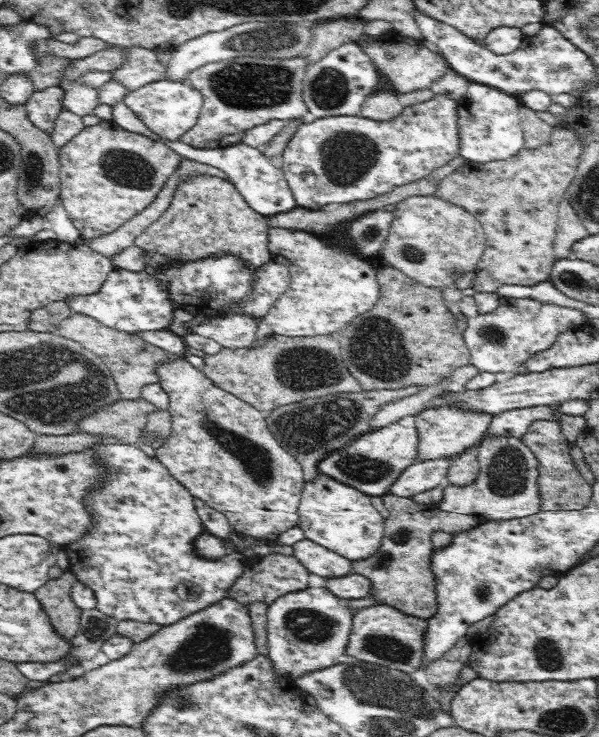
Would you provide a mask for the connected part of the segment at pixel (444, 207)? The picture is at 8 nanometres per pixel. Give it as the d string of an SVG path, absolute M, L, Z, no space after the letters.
M414 195L400 199L394 208L394 221L391 222L388 238L380 252L386 265L401 270L406 276L424 286L439 287L444 305L454 314L461 312L460 300L464 297L462 290L456 287L456 280L466 272L476 270L480 257L486 248L486 235L481 222L468 210L454 205L442 197L434 195Z

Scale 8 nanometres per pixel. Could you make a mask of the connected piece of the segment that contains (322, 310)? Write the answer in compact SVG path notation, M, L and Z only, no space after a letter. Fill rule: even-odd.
M271 227L268 229L267 237L268 250L272 255L271 260L279 260L284 266L287 266L291 280L288 290L269 308L268 314L263 316L273 334L289 337L335 336L357 316L372 310L381 298L380 285L376 280L377 270L368 263L368 260L360 258L352 251L328 244L308 231L290 227Z

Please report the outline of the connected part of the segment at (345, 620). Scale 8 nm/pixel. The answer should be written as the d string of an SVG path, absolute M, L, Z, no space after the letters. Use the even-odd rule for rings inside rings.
M308 587L280 595L269 604L267 610L272 675L296 681L314 670L340 664L340 656L347 655L345 646L352 632L352 618L356 610L350 607L346 600L329 592L328 587Z

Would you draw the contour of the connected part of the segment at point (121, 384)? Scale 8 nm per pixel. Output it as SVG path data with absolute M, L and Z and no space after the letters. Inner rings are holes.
M74 312L68 318L65 318L60 322L56 333L78 342L90 352L98 355L110 369L121 398L128 401L140 399L141 390L144 386L159 382L159 375L156 373L158 364L164 364L164 362L178 357L176 354L150 344L137 333L125 333L124 331L110 329L108 326L102 325L100 321L85 316L84 313Z

